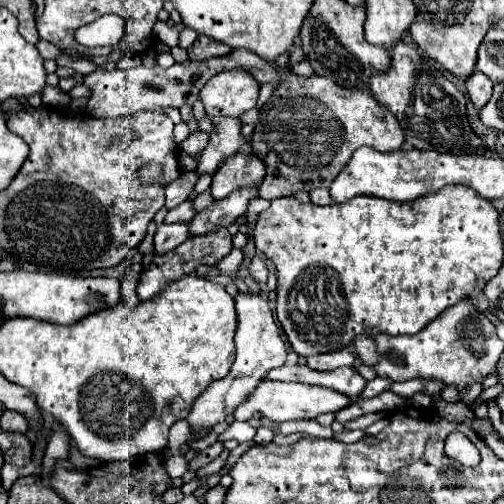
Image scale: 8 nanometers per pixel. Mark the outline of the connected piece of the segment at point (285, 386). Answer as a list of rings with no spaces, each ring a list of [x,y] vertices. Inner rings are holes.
[[[263,380],[257,384],[255,392],[247,402],[235,408],[235,420],[251,420],[255,412],[265,416],[271,422],[289,422],[289,420],[315,420],[319,414],[327,412],[339,412],[341,408],[347,408],[353,404],[355,398],[349,398],[337,390],[323,388],[323,386],[311,386],[311,384],[291,384],[291,382],[271,382]]]

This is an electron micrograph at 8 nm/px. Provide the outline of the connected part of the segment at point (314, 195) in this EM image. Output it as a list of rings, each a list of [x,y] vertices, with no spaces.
[[[315,188],[309,194],[311,194],[311,202],[315,202],[319,206],[327,206],[327,204],[333,202],[331,194],[329,194],[329,188]]]

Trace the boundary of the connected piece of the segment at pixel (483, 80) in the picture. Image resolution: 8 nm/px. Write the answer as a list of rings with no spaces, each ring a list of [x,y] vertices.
[[[475,70],[473,76],[469,76],[469,80],[465,84],[467,84],[467,92],[469,92],[471,102],[475,104],[475,108],[481,110],[493,94],[493,82],[487,76],[481,76],[479,70]]]

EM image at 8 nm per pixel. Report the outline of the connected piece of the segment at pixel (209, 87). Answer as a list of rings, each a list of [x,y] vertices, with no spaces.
[[[227,70],[213,76],[199,94],[207,116],[239,118],[257,106],[259,82],[245,70]]]

